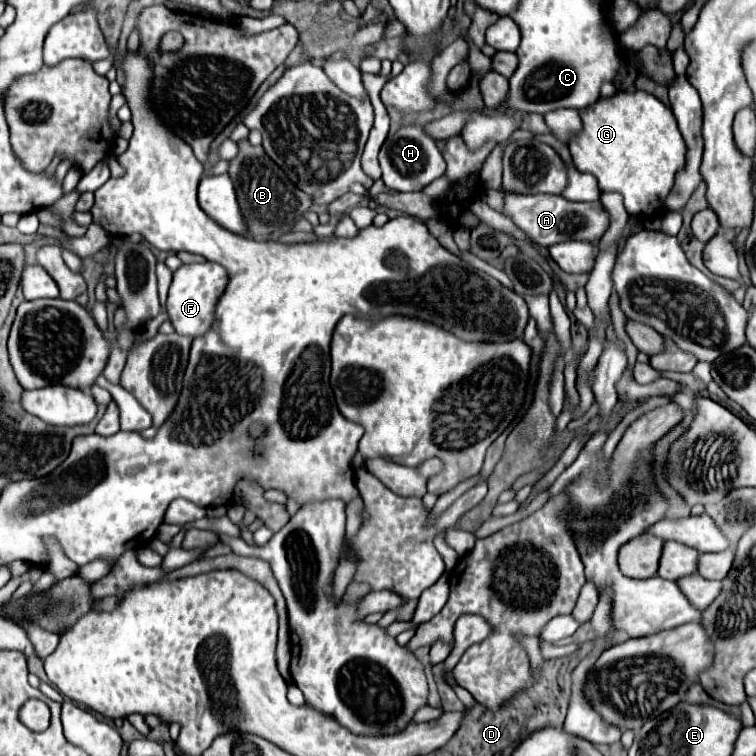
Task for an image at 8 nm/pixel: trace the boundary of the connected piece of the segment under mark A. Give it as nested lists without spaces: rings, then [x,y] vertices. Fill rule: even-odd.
[[[504,192],[504,214],[540,246],[552,246],[564,240],[596,240],[608,228],[608,214],[600,202],[568,202],[552,194],[516,194]]]

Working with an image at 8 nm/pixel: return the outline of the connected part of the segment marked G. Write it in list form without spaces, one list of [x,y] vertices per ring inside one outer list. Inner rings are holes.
[[[618,90],[612,98],[600,98],[596,104],[580,110],[580,116],[584,130],[568,144],[576,168],[580,172],[594,174],[602,192],[618,192],[624,198],[624,208],[630,216],[636,216],[640,220],[656,218],[662,212],[668,194],[674,192],[676,174],[684,168],[688,152],[672,110],[648,92],[638,90],[630,94]]]

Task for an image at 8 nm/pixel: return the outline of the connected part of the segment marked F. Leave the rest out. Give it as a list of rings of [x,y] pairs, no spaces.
[[[202,262],[202,264],[180,266],[174,272],[174,280],[166,302],[166,310],[170,314],[170,322],[174,330],[182,336],[192,336],[192,338],[208,332],[214,320],[214,306],[222,296],[222,292],[226,290],[226,284],[228,284],[228,274],[220,264]]]

